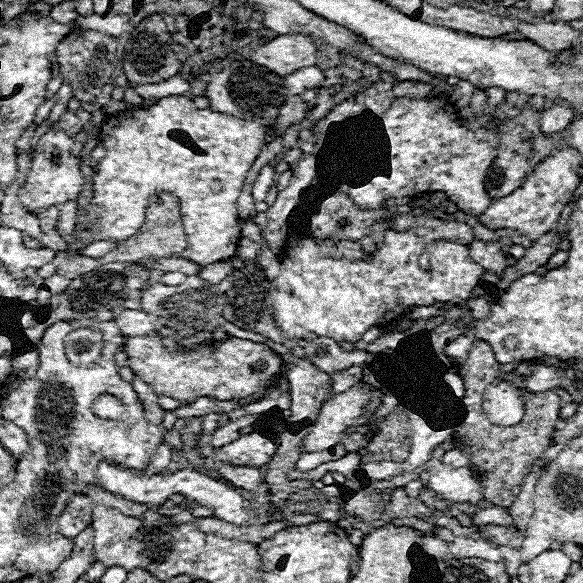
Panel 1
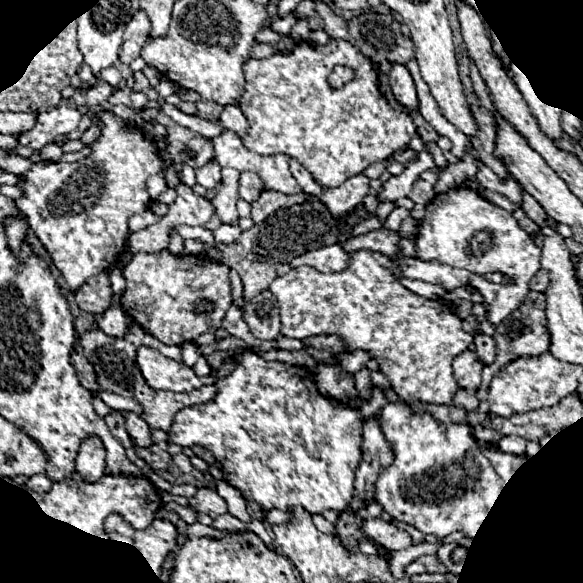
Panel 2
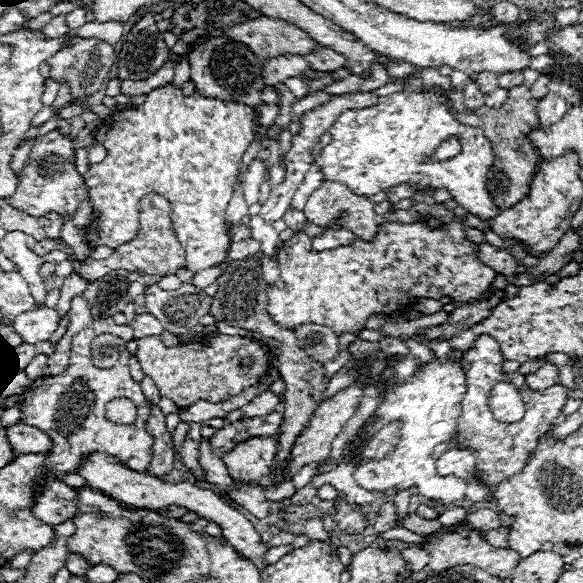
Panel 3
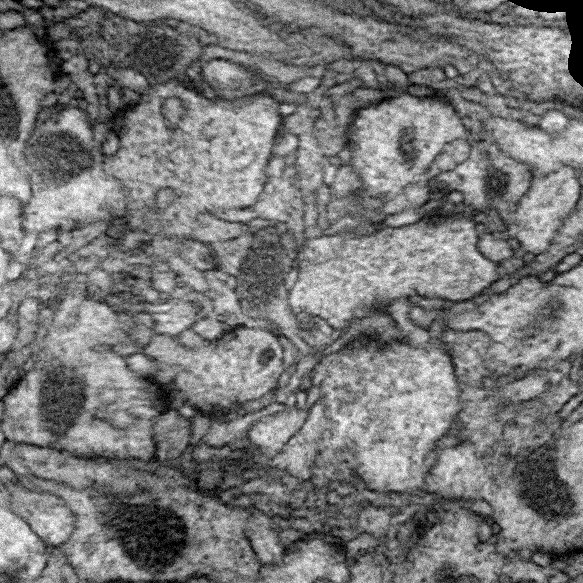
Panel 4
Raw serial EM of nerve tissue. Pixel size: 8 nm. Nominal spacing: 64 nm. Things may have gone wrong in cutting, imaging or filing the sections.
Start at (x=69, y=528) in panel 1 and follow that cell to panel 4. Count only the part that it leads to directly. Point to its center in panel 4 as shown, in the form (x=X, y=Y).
(x=49, y=517)

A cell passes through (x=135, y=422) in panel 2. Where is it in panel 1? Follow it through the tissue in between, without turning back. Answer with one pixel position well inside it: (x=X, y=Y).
(x=244, y=477)

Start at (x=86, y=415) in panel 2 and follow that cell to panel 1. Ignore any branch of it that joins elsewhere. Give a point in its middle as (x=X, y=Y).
(x=168, y=550)

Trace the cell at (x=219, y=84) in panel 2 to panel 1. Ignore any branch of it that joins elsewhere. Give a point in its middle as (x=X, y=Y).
(x=55, y=179)

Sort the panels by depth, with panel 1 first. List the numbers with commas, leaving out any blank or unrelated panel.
1, 3, 4, 2

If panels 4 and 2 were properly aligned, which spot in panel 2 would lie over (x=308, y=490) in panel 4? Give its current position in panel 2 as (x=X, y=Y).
(x=160, y=439)

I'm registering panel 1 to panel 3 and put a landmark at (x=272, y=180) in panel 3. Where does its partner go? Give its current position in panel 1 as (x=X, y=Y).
(x=281, y=183)

